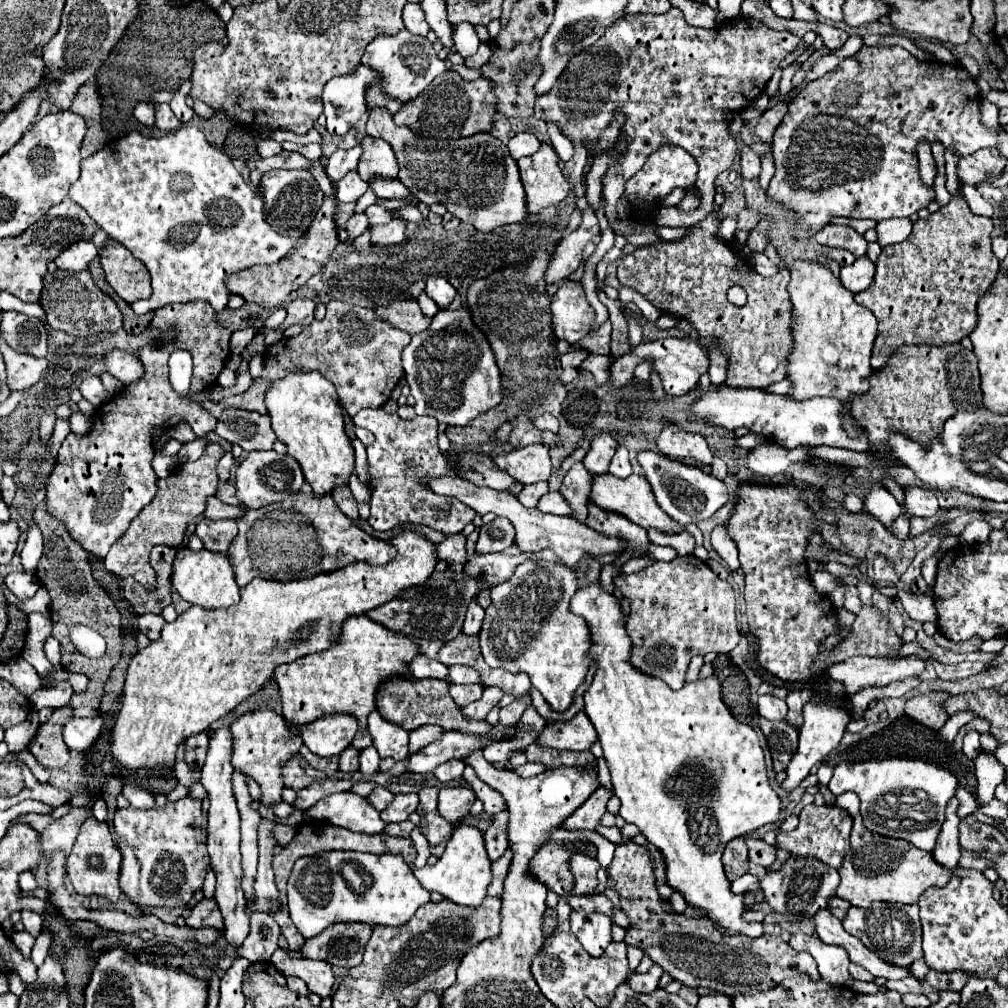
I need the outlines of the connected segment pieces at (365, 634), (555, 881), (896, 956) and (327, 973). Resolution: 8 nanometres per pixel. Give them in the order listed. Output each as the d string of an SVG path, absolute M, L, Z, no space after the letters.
M366 615L350 617L342 623L340 643L332 643L326 651L304 655L276 669L284 719L300 727L314 723L324 715L348 713L360 721L360 729L366 729L366 719L376 709L378 687L394 677L412 677L408 663L418 653L418 645L406 635L386 629Z
M548 841L532 857L532 875L536 875L536 879L540 879L540 883L544 883L548 891L554 891L556 895L570 895L572 873L568 867L568 859L572 857L572 853L576 851L568 849L568 843Z
M876 903L876 907L870 909L856 909L850 907L844 929L858 937L870 951L878 953L888 963L910 967L916 959L922 957L922 927L918 921L918 905L894 905L894 903Z
M276 949L272 953L270 963L282 973L282 975L294 975L306 981L310 993L316 993L318 997L330 997L332 985L334 985L334 973L326 961L312 961L312 959L294 959L288 957L286 951Z

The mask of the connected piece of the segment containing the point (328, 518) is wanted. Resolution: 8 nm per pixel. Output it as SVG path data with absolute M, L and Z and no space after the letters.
M308 483L298 493L282 503L264 509L248 509L238 521L238 535L230 545L230 563L234 567L236 583L248 585L254 577L290 581L314 577L316 573L336 571L350 563L365 561L370 565L390 562L396 549L382 539L370 537L356 527L332 501L332 495L314 497Z

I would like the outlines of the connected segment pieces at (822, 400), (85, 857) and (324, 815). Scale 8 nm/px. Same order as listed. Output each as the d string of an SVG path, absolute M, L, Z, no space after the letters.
M726 385L716 387L714 391L706 393L694 403L694 413L698 419L706 419L712 425L726 427L730 431L738 427L750 427L752 433L762 435L766 439L772 439L780 443L782 447L794 449L800 445L830 445L830 447L844 447L852 451L866 451L868 437L866 433L858 435L858 439L850 439L842 427L844 421L854 421L844 419L840 411L844 405L840 405L838 399L834 397L814 397L808 401L794 401L786 395L772 395L766 393L764 389L732 389Z
M90 817L82 823L78 839L72 847L72 853L68 855L68 877L70 877L76 893L80 893L80 895L102 895L108 901L116 903L120 897L120 887L118 887L120 861L122 861L122 857L114 845L108 823L100 823L94 817Z
M350 791L324 797L308 809L308 815L312 819L328 821L338 827L346 827L350 831L366 835L380 835L386 827L378 811L370 807L370 803L366 803L364 797L354 795Z

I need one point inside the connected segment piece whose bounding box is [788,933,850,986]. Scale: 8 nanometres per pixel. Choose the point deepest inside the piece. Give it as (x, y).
(832, 962)

